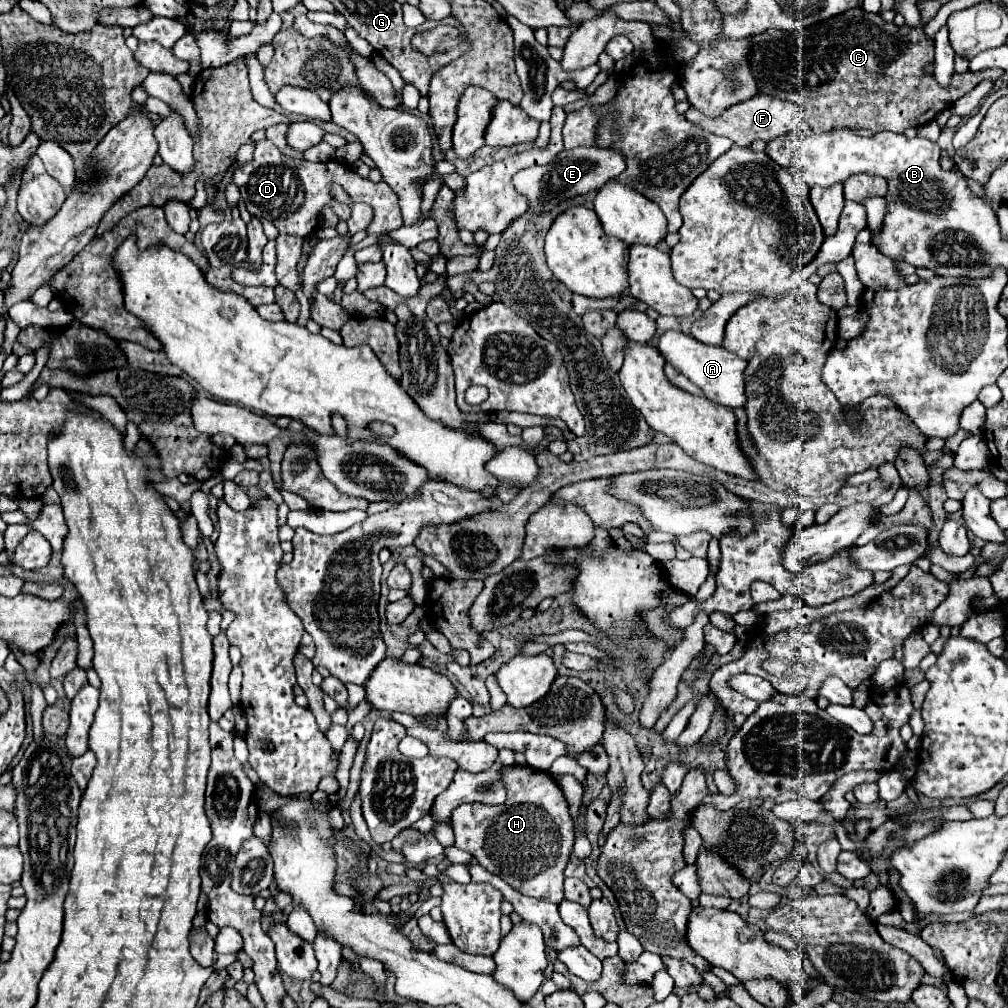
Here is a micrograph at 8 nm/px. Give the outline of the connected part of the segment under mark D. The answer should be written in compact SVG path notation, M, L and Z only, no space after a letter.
M261 140L255 146L253 160L241 166L233 174L233 182L239 186L241 200L247 206L247 212L257 218L265 218L275 224L275 228L281 234L297 234L301 238L307 238L315 228L319 226L319 214L325 204L329 204L335 214L343 220L349 218L349 206L337 206L337 202L331 196L331 184L339 184L351 198L351 202L365 202L375 210L373 224L369 224L367 232L391 232L403 226L401 210L397 196L385 182L371 182L367 178L361 178L351 166L329 160L329 162L305 162L295 160L279 152L277 146L273 146L271 140Z

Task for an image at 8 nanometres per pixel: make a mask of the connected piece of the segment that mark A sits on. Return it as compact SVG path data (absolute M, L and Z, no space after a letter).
M665 332L659 338L659 352L663 354L663 358L667 362L671 362L677 370L681 370L693 384L697 384L703 394L721 406L727 408L743 408L747 402L745 396L745 378L743 378L743 370L747 366L745 360L741 360L739 356L735 356L733 352L727 352L721 346L705 346L701 342L697 342L695 338L683 334L683 332Z

